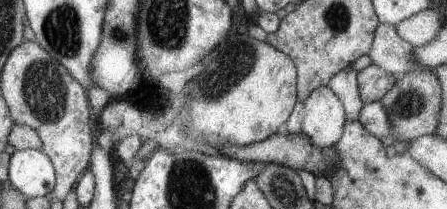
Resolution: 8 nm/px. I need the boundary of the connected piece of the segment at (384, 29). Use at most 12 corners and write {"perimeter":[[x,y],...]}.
{"perimeter":[[381,23],[368,55],[398,77],[426,69],[395,25]]}

